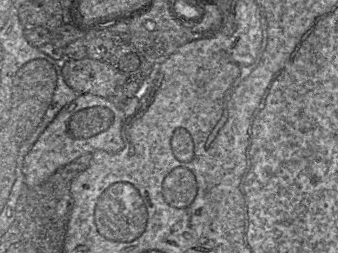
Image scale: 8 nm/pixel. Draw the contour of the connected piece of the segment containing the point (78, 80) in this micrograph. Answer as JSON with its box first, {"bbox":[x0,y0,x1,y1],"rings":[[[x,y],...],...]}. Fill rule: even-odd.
{"bbox":[62,58,129,98],"rings":[[[83,58],[81,60],[64,60],[62,61],[62,75],[66,82],[66,84],[71,87],[76,93],[78,94],[92,94],[101,96],[104,98],[109,97],[111,94],[114,93],[117,86],[123,85],[123,78],[129,78],[121,76],[120,74],[116,73],[109,62],[106,61],[98,61],[91,58]]]}

